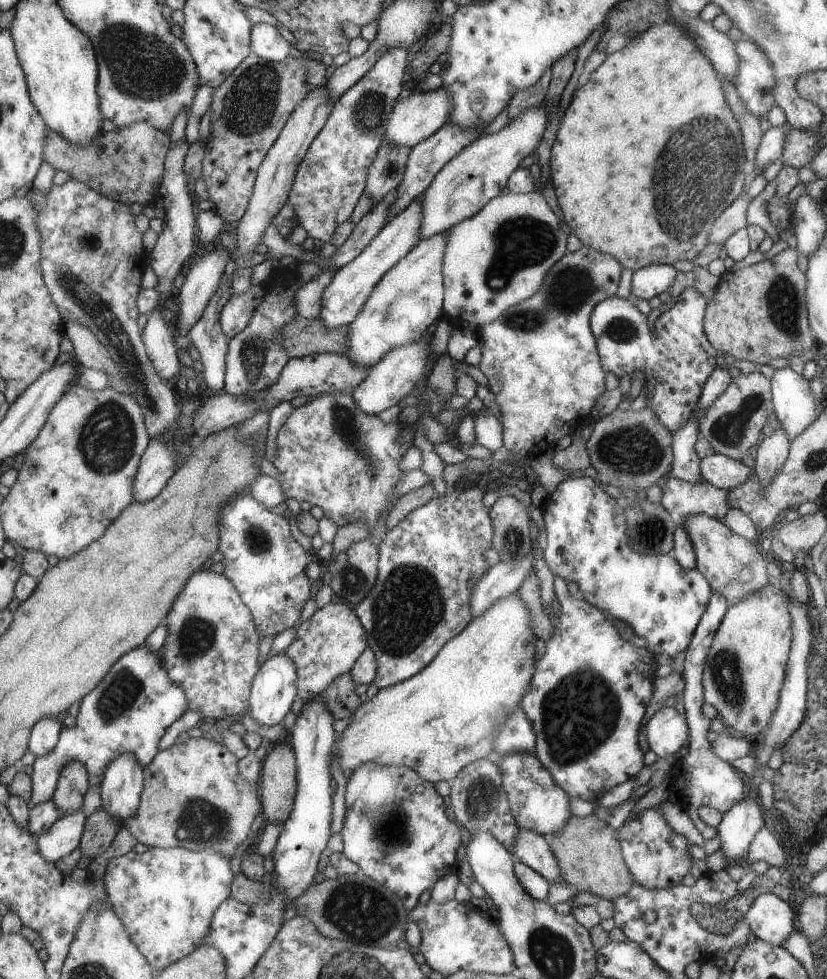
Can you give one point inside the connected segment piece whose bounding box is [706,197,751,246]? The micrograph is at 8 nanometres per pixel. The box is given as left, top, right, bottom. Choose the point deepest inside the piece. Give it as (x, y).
(731, 219)

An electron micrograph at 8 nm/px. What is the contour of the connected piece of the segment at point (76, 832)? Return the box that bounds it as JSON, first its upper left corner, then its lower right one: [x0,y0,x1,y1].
[35,811,87,862]

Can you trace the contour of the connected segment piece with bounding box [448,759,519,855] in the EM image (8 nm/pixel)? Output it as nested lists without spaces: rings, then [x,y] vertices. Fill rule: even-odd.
[[[486,759],[469,762],[449,784],[451,788],[448,795],[451,803],[449,809],[457,823],[463,825],[470,834],[477,830],[489,832],[493,838],[497,839],[497,842],[503,844],[505,850],[508,850],[511,855],[513,838],[517,836],[519,830],[509,811],[507,794],[502,790],[501,776],[497,766]]]

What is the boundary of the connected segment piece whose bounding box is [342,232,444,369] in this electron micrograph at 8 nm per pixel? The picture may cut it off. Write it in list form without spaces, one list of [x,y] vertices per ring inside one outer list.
[[[444,232],[435,234],[430,238],[418,240],[416,246],[405,254],[395,266],[384,274],[384,277],[377,282],[376,287],[369,294],[368,300],[360,313],[350,322],[345,332],[345,356],[353,366],[357,368],[371,369],[377,362],[384,358],[389,350],[395,346],[403,346],[407,342],[413,342],[424,334],[428,326],[441,317],[443,306],[443,276],[441,275],[441,258],[444,255]]]

